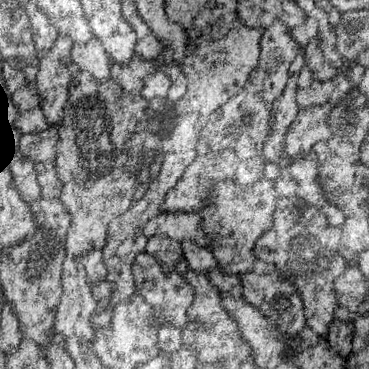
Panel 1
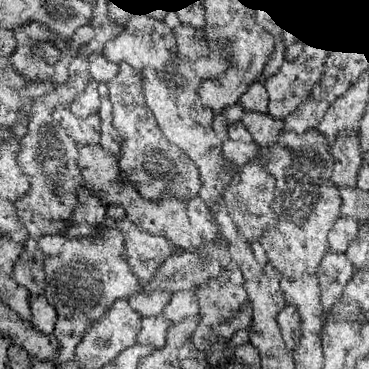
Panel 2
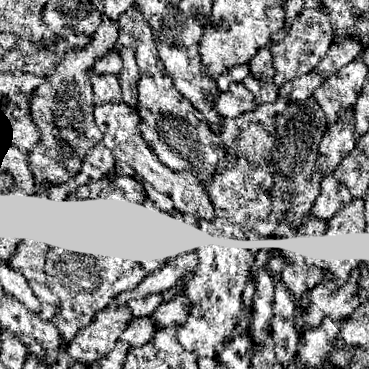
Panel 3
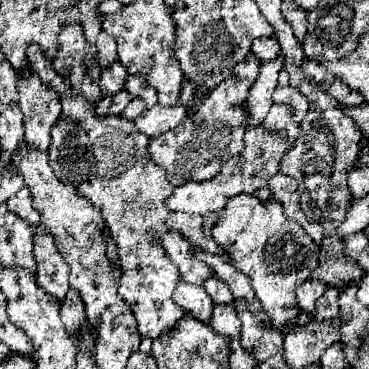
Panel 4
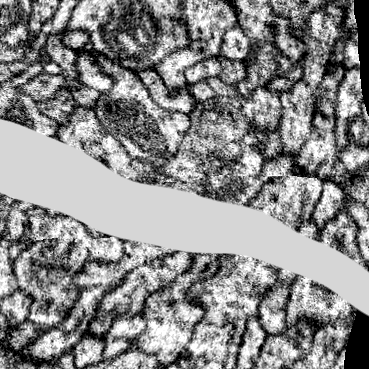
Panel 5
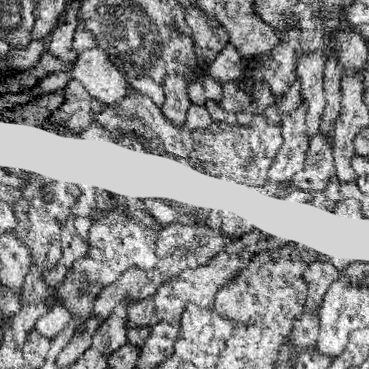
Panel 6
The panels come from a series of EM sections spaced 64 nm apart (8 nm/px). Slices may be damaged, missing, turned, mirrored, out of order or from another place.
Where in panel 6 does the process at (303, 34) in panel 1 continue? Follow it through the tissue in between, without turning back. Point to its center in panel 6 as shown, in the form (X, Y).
(83, 41)

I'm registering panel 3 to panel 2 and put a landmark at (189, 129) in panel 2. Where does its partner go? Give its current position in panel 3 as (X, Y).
(192, 77)

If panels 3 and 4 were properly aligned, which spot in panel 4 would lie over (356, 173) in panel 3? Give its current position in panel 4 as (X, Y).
(5, 176)

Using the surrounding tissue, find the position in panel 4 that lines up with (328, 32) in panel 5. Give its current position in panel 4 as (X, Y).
(16, 38)

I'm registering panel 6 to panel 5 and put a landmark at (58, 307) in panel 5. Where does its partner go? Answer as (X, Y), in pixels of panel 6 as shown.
(98, 318)

